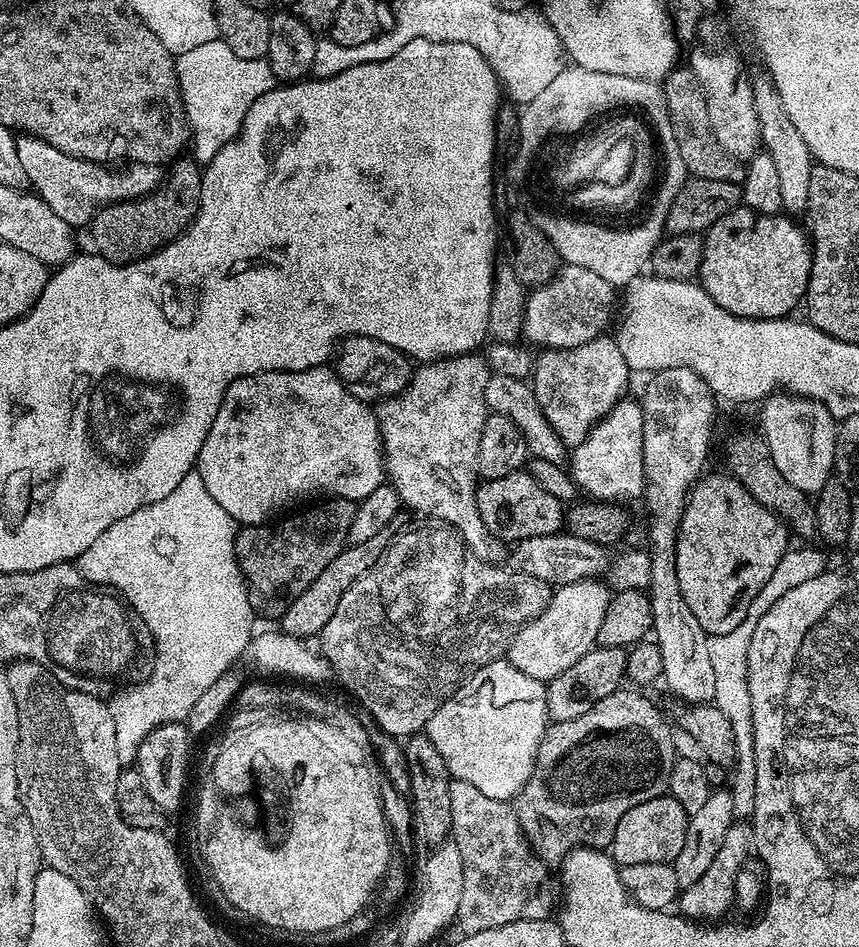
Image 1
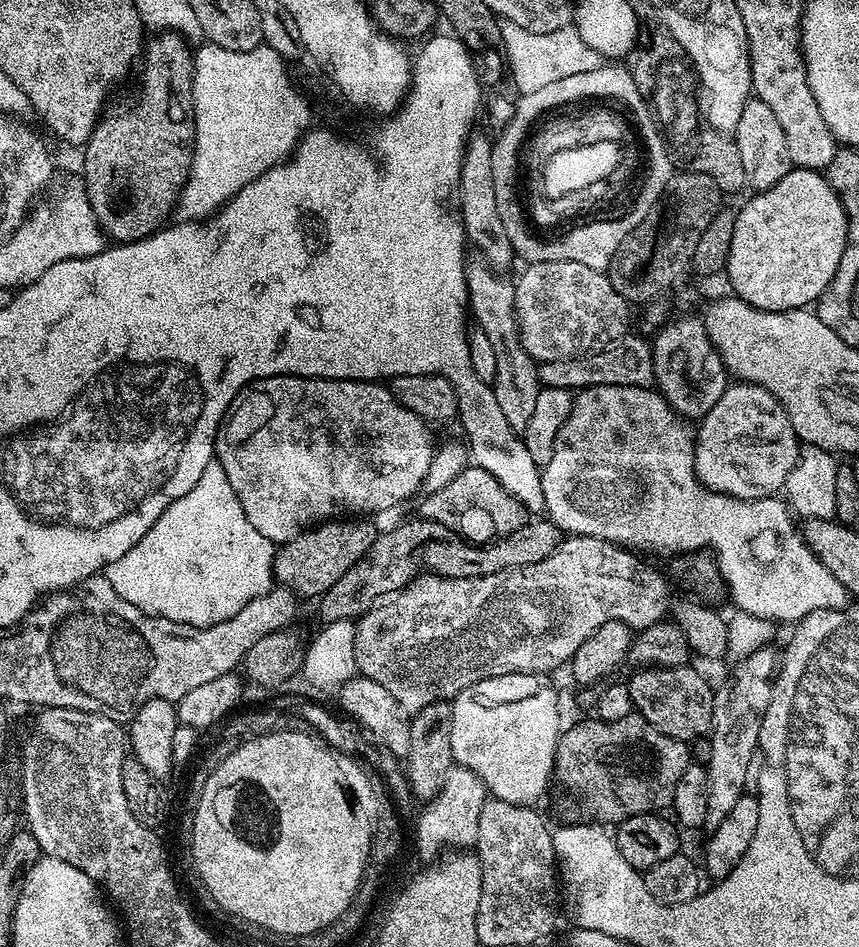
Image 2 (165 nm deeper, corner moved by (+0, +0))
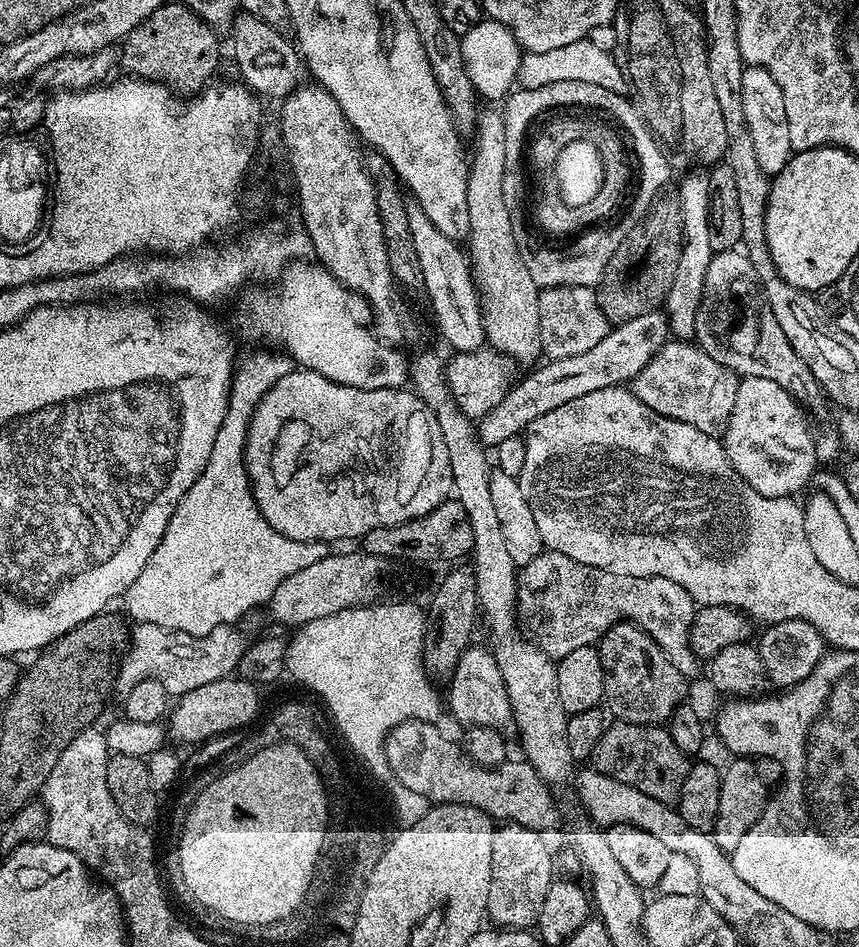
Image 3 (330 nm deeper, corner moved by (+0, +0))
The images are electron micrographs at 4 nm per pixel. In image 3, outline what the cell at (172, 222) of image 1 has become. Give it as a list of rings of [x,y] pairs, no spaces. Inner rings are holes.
[[[166,2],[158,10],[154,10],[154,14],[150,14],[150,18],[146,18],[138,26],[134,26],[134,30],[130,30],[130,34],[124,37],[122,47],[119,49],[118,64],[121,69],[124,67],[125,70],[128,71],[125,73],[127,73],[129,77],[139,78],[149,82],[163,82],[165,85],[171,86],[173,89],[176,87],[180,92],[192,92],[188,94],[196,94],[199,93],[201,89],[203,89],[205,85],[209,83],[209,81],[211,81],[208,79],[215,74],[216,67],[218,67],[220,64],[220,40],[221,37],[215,31],[213,31],[212,28],[206,26],[206,22],[202,22],[202,18],[198,18],[198,14],[194,14],[194,10],[190,10],[182,2],[176,2],[176,4]]]

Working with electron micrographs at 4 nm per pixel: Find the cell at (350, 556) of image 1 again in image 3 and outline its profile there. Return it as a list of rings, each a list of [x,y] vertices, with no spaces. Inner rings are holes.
[[[236,676],[227,677],[206,686],[198,686],[196,690],[190,690],[190,694],[177,699],[170,712],[172,725],[167,725],[166,732],[171,739],[173,736],[180,744],[199,746],[208,739],[209,733],[218,732],[223,728],[235,727],[244,730],[244,727],[249,727],[253,723],[252,712],[255,711],[256,696],[252,688],[239,682]]]

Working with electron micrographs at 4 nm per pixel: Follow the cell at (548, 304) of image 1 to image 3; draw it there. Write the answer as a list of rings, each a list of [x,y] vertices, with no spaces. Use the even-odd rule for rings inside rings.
[[[580,284],[541,289],[538,314],[542,354],[548,360],[564,359],[591,350],[612,327],[600,305],[597,291],[593,287],[582,287]]]

